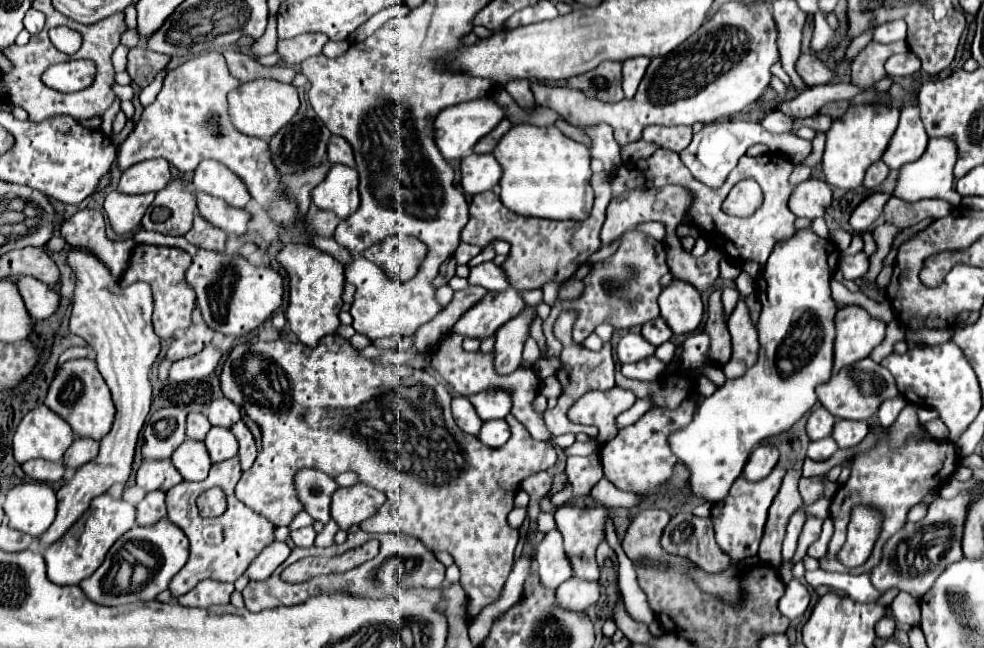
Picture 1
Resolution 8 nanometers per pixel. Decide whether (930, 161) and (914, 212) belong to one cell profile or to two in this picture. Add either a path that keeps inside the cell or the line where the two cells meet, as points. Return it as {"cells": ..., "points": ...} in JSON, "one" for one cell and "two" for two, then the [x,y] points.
{"cells":"two","points":[[893,196],[907,202],[941,199],[950,203],[954,208]]}

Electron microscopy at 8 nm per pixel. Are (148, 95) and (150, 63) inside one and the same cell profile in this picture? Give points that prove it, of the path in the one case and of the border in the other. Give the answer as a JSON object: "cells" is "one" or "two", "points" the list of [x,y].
{"cells":"two","points":[[143,88],[146,88],[148,85],[150,85],[150,83],[152,83],[152,81],[156,78],[156,75],[161,70],[164,70],[166,68]]}

